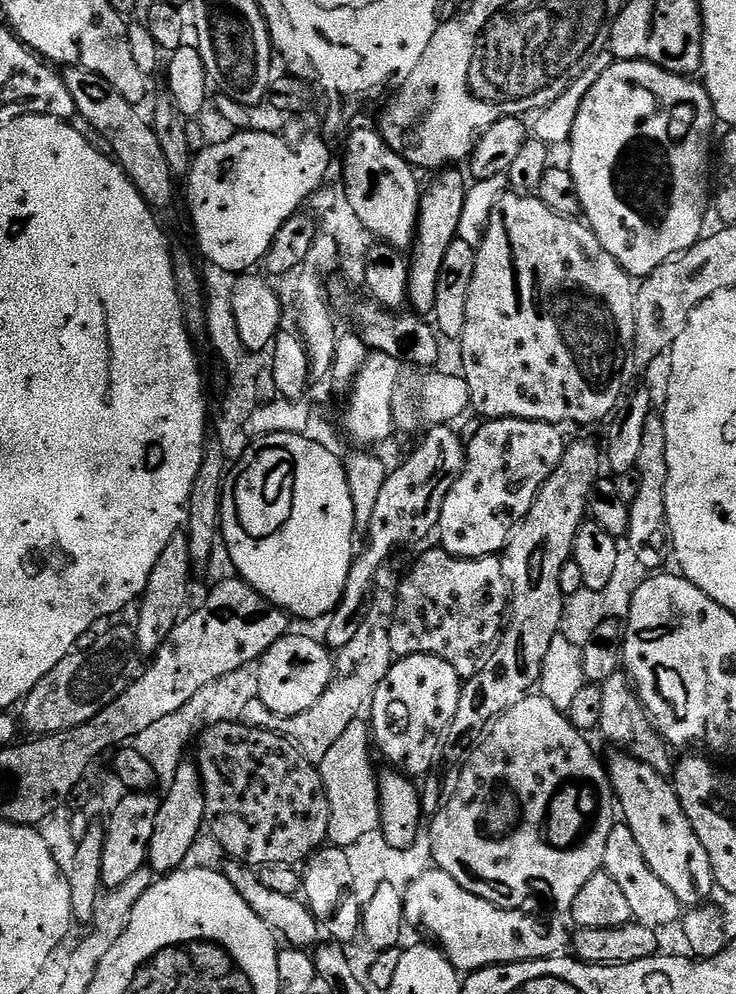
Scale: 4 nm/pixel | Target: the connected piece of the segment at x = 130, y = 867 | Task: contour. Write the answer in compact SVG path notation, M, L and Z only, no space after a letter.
M129 791L112 808L108 824L104 828L104 845L102 846L102 885L111 890L122 886L133 874L138 874L148 864L150 838L154 838L154 822L158 818L161 797L147 792Z

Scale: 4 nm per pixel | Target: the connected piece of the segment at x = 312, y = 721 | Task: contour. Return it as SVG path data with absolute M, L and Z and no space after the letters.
M365 615L357 623L350 642L342 646L334 656L332 677L322 690L321 697L308 710L297 716L279 716L267 708L258 698L246 706L242 720L251 728L265 728L268 732L279 732L295 744L296 749L314 765L319 766L326 758L326 750L338 742L338 737L365 711L374 690L382 678L392 669L394 655L390 648L389 621L380 616Z

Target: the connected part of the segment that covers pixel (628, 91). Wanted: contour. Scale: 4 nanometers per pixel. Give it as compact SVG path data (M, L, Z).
M616 60L615 62L612 62L612 65L610 65L609 68L601 70L600 77L598 77L596 81L593 79L591 83L589 83L588 92L581 98L581 102L577 106L577 112L576 116L573 118L572 132L570 135L570 149L572 148L572 153L568 156L566 167L572 175L572 182L573 186L576 188L576 197L580 203L580 212L582 213L583 219L586 221L587 227L591 228L592 232L598 238L600 245L619 262L620 267L632 278L643 278L650 275L655 268L662 266L662 262L666 262L672 256L677 256L679 252L684 252L691 244L694 244L697 240L701 239L702 236L700 227L704 224L704 136L700 133L700 119L703 118L704 111L707 113L710 108L708 93L705 92L703 83L696 81L695 84L694 81L687 80L684 76L679 76L679 74L684 75L679 71L676 71L677 73L668 71L672 70L658 64L651 64L649 60Z

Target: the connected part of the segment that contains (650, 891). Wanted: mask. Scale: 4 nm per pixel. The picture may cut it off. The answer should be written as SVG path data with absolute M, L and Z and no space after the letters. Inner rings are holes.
M616 822L612 833L608 836L608 841L604 844L602 868L610 878L614 878L618 890L622 890L622 898L626 900L626 906L630 906L632 920L635 923L645 924L653 930L664 927L667 929L681 917L681 901L677 900L675 894L660 881L658 874L654 874L650 866L646 866L632 835L628 833L623 823Z

